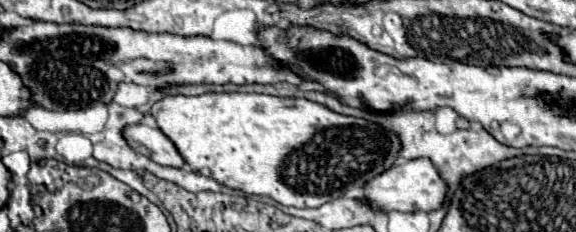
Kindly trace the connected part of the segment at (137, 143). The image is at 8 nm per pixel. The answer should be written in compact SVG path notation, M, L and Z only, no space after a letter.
M145 124L129 126L125 128L125 140L129 140L129 146L135 152L141 152L143 156L151 158L153 162L161 166L173 166L173 168L183 168L183 156L177 152L175 144L155 128L149 128Z

